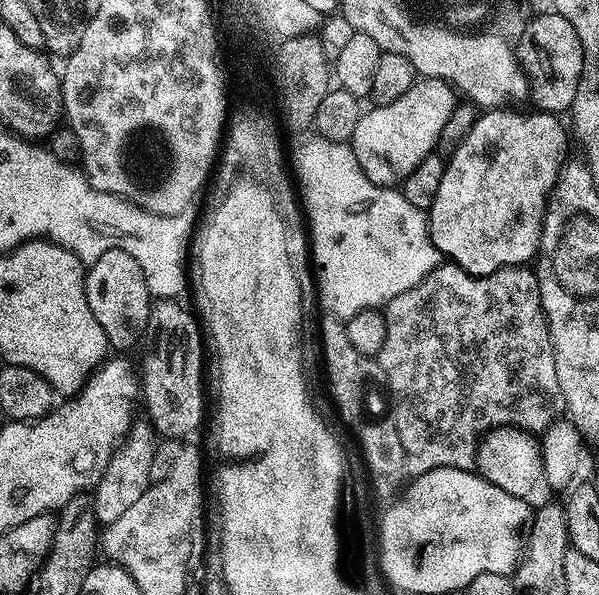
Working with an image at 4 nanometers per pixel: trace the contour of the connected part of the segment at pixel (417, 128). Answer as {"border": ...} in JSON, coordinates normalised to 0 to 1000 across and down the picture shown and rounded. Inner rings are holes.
{"border":[[[705,129],[684,145],[674,163],[661,163],[661,170],[639,180],[619,178],[619,187],[616,182],[601,197],[601,210],[594,210],[594,224],[583,239],[604,289],[633,314],[669,309],[708,264],[726,259],[735,222],[761,178],[758,160],[760,148],[743,134]]]}

